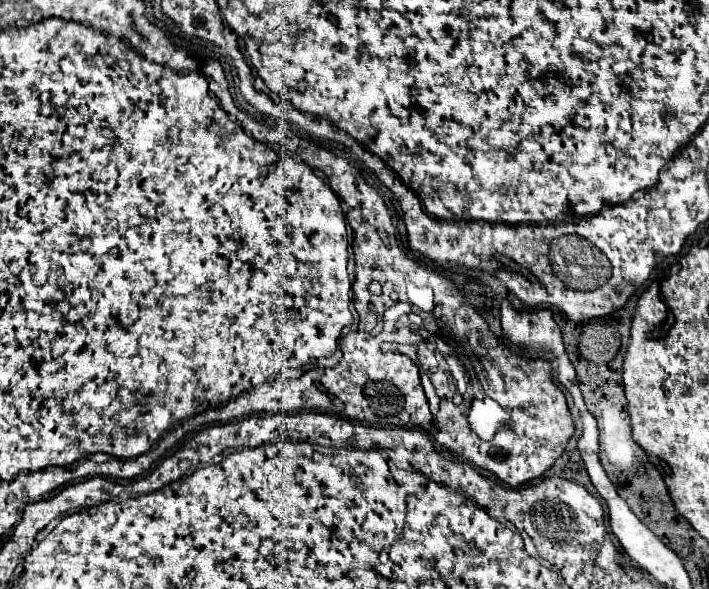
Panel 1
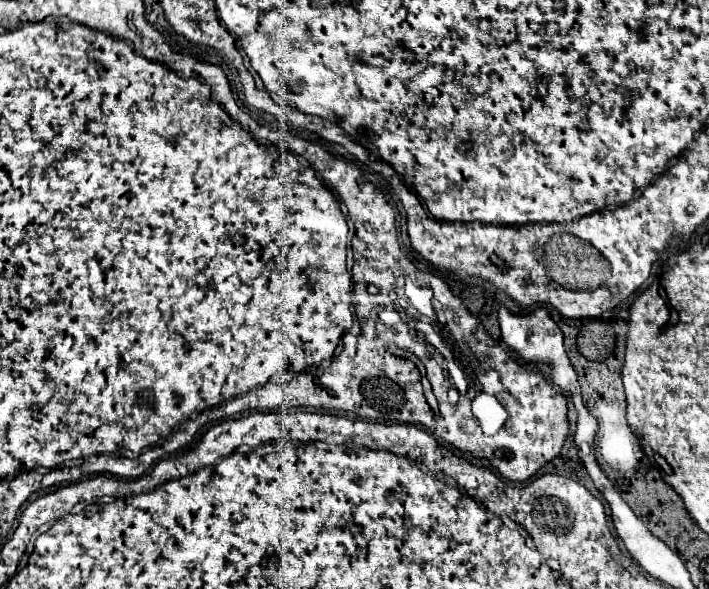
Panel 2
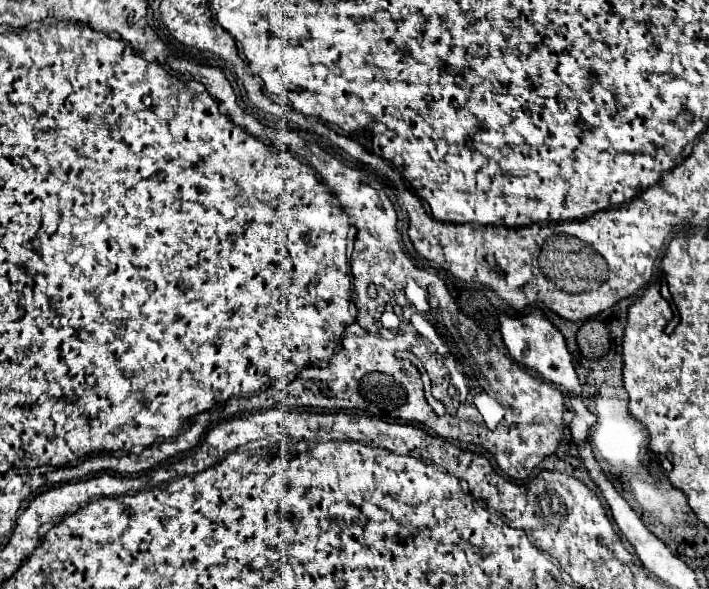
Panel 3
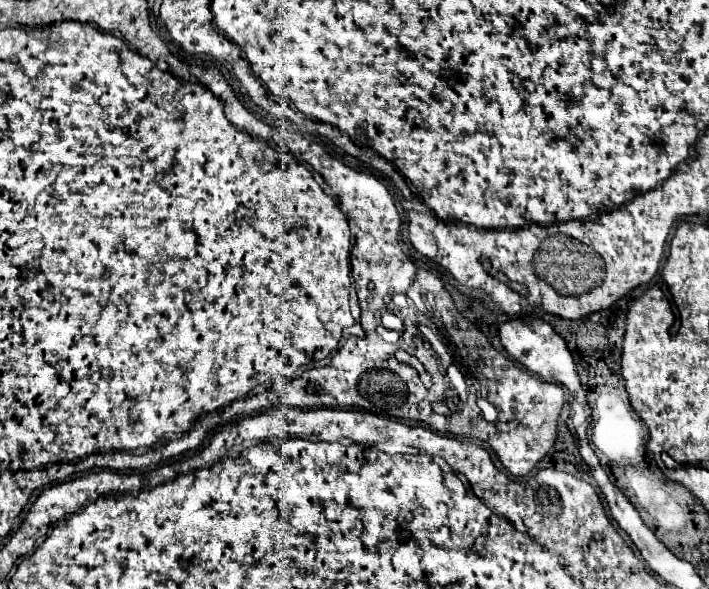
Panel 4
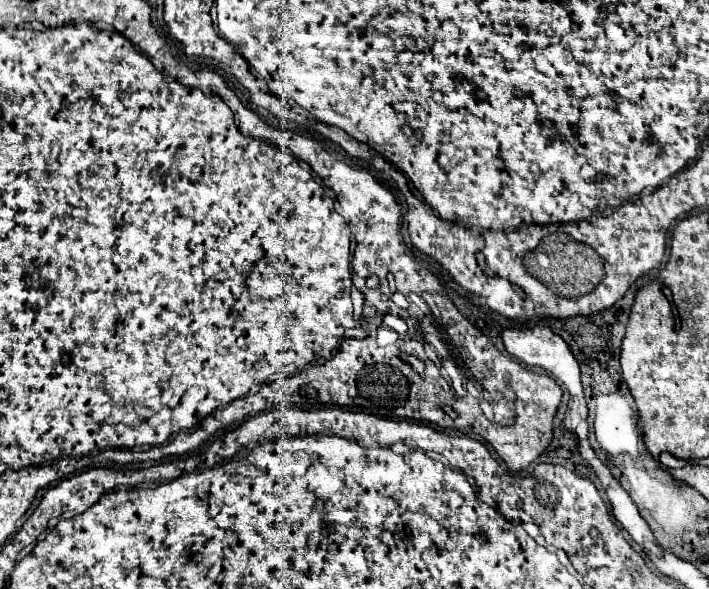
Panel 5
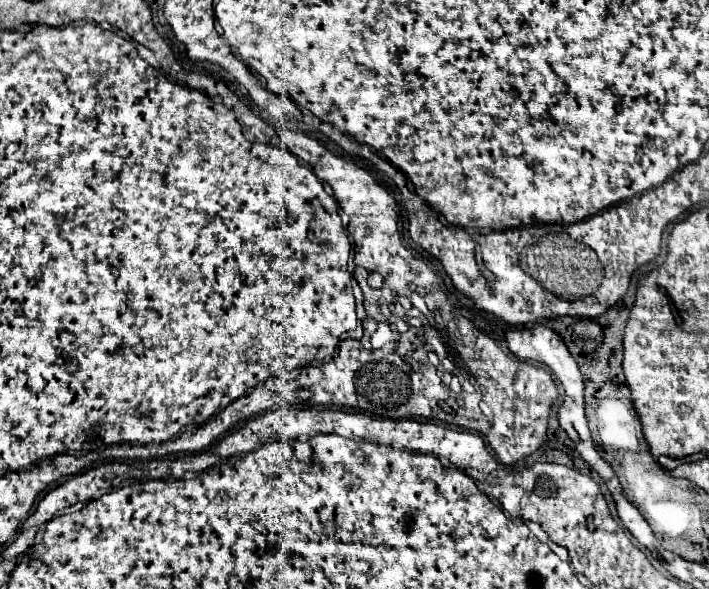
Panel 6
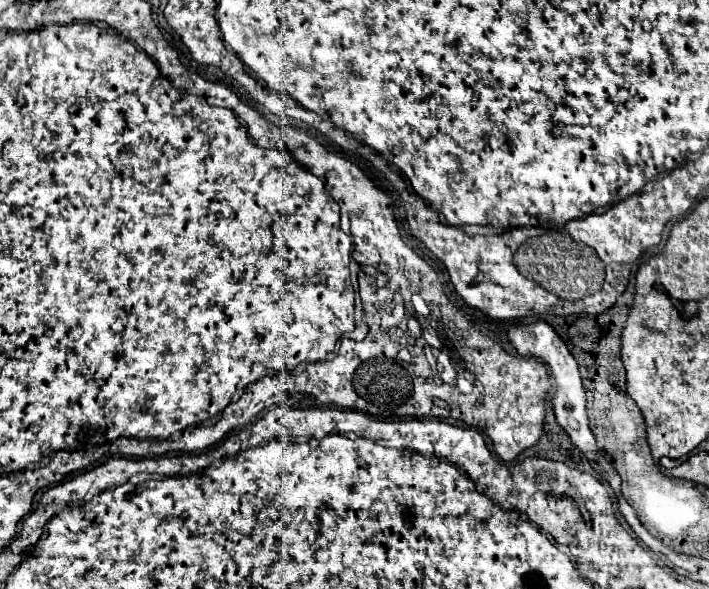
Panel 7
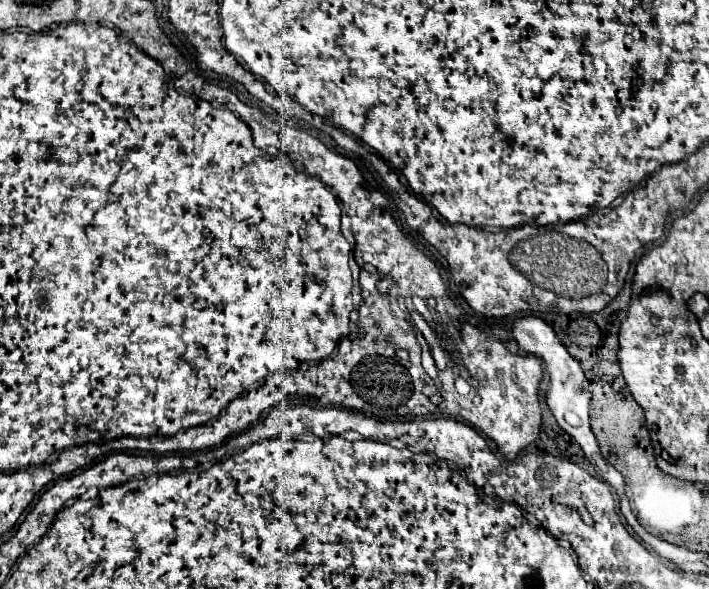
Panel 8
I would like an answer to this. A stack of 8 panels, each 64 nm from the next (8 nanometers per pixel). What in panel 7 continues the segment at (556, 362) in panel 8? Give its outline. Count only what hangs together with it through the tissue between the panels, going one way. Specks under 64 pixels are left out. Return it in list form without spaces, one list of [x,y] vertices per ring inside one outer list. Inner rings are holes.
[[[542,320],[534,322],[534,324],[526,324],[526,326],[512,326],[508,330],[508,340],[520,356],[534,356],[534,358],[540,358],[544,364],[548,364],[548,368],[556,380],[554,414],[556,414],[558,424],[572,438],[572,442],[574,444],[594,444],[596,440],[588,428],[588,418],[586,418],[586,394],[584,394],[580,370],[578,370],[578,364],[576,364],[574,356],[570,354],[568,346],[564,344],[564,340],[554,332],[554,328],[550,324],[546,324]]]

